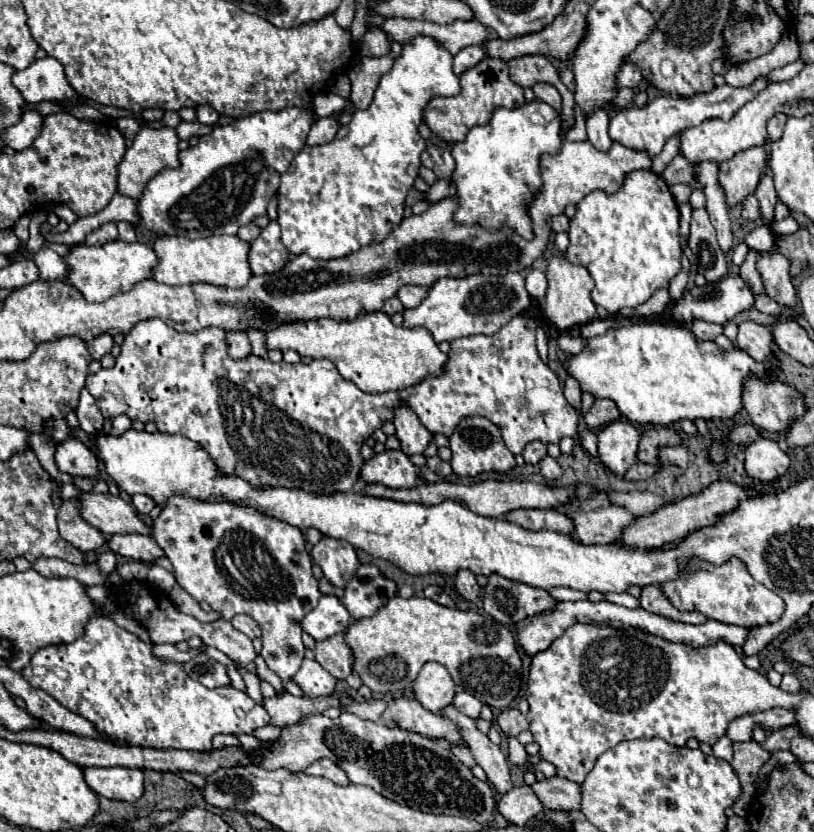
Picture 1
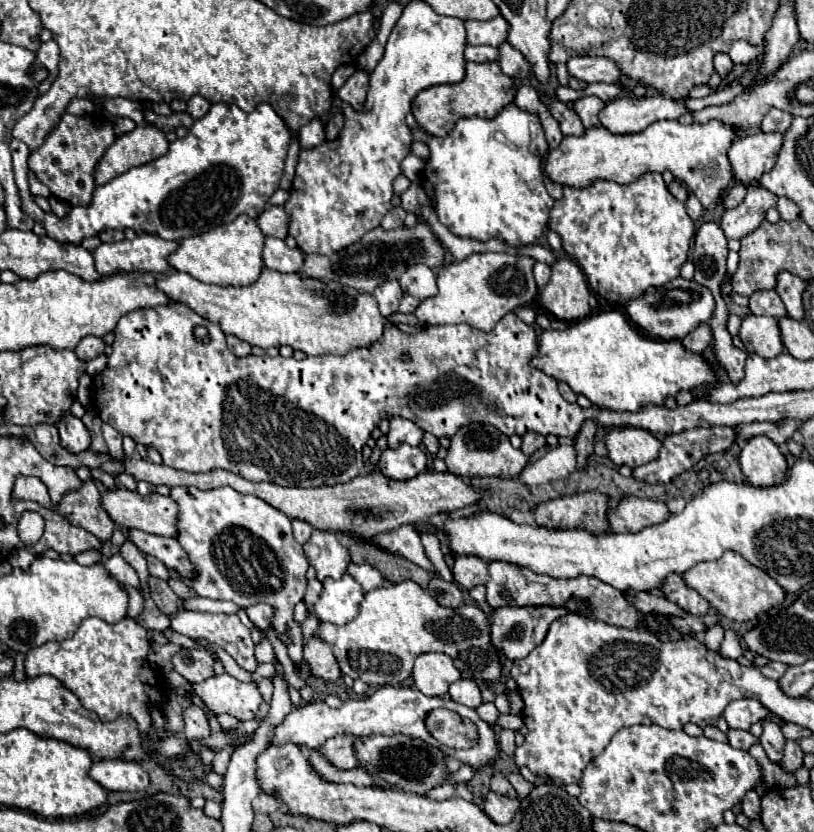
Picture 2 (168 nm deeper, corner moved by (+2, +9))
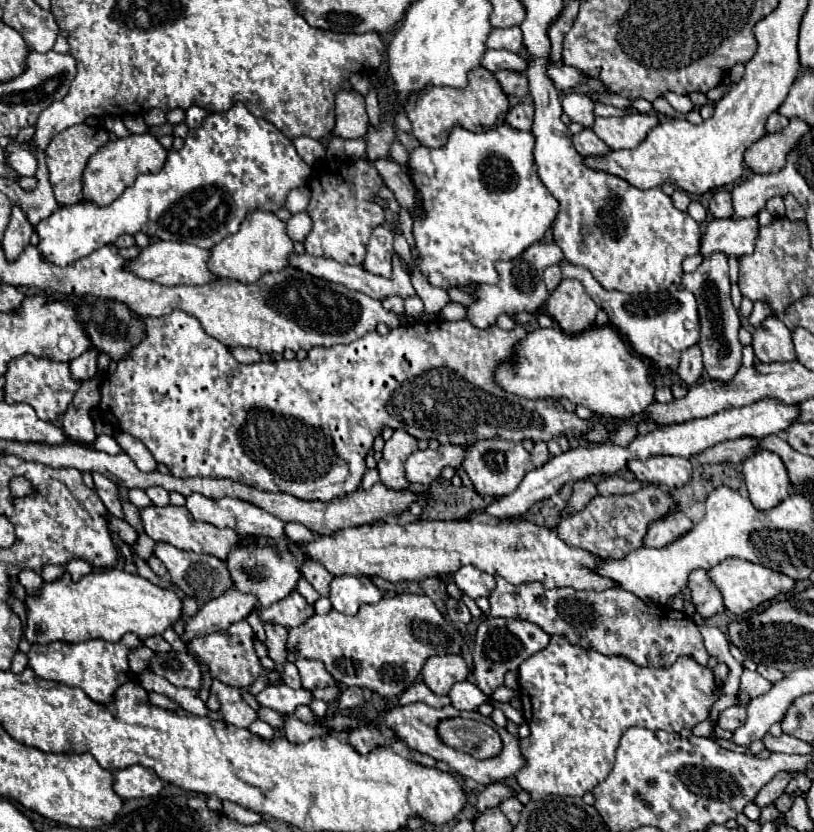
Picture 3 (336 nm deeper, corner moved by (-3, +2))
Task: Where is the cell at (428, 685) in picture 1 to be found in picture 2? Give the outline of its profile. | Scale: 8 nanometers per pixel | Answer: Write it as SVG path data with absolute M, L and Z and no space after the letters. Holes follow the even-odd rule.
M429 652L429 654L421 654L415 658L413 680L415 680L415 686L425 696L447 694L449 684L459 678L461 678L461 674L459 674L457 666L453 664L451 656Z

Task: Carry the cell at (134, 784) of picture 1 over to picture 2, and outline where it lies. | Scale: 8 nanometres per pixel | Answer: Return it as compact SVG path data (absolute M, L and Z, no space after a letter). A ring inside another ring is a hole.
M95 760L89 774L105 790L139 792L149 786L149 774L143 766L129 760Z

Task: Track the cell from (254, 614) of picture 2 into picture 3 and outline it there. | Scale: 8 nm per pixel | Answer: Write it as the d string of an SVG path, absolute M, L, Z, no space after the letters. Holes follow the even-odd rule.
M294 591L286 599L274 603L274 607L260 611L258 615L262 623L274 623L274 625L292 629L306 623L314 615L314 607L308 605L306 599L298 591Z

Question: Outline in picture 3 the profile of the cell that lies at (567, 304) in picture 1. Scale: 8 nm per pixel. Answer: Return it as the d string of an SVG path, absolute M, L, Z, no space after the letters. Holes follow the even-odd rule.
M562 279L546 301L548 315L566 333L580 333L590 329L596 319L596 303L576 279Z

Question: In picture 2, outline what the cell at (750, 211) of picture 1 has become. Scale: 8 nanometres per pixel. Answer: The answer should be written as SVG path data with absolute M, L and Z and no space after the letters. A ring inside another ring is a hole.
M733 184L731 188L727 188L723 194L725 208L735 208L745 198L745 192L747 192L747 188L743 184Z

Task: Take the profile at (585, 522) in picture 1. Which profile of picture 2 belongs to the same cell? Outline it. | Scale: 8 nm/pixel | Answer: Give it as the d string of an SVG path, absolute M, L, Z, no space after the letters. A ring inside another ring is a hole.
M623 498L615 508L609 510L609 528L617 534L641 532L647 526L665 522L671 516L665 502L643 500L643 498Z

